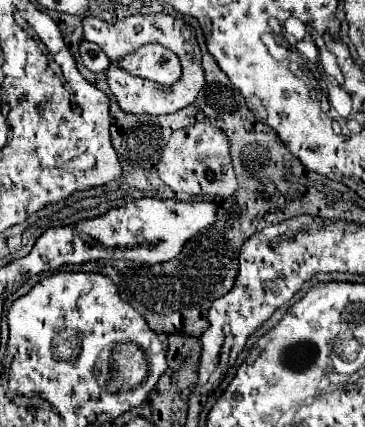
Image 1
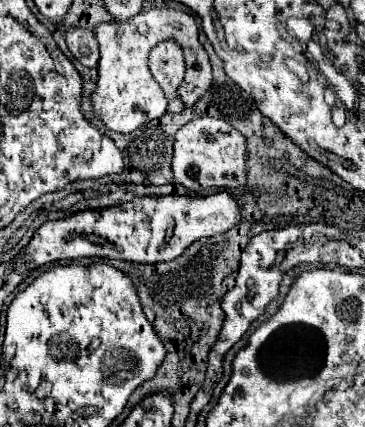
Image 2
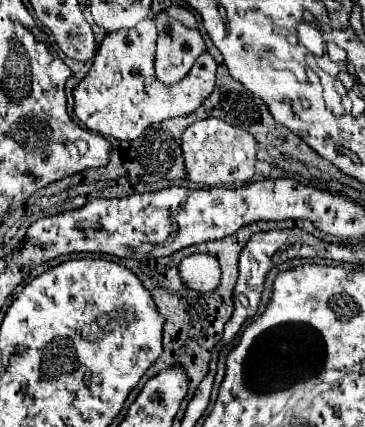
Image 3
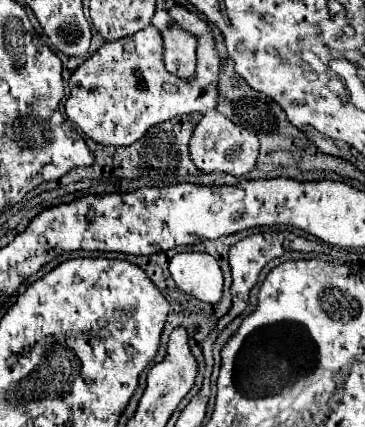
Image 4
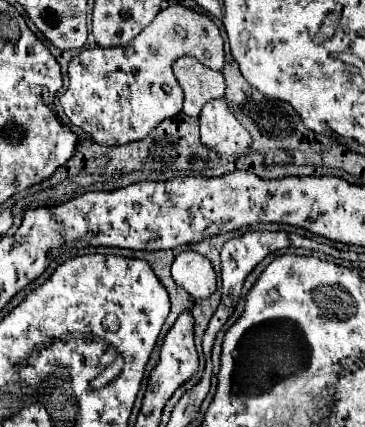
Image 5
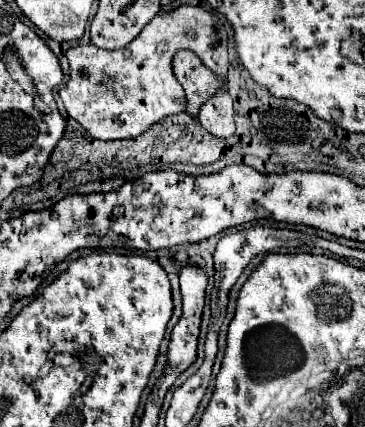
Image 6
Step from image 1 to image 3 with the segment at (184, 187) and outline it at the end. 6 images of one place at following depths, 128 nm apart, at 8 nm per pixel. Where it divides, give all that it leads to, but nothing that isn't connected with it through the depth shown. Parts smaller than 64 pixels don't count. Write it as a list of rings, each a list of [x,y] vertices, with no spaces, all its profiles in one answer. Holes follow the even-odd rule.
[[[206,118],[190,124],[182,134],[182,158],[186,166],[186,178],[196,184],[246,184],[254,176],[256,164],[256,140],[252,134],[226,124],[220,118]]]

